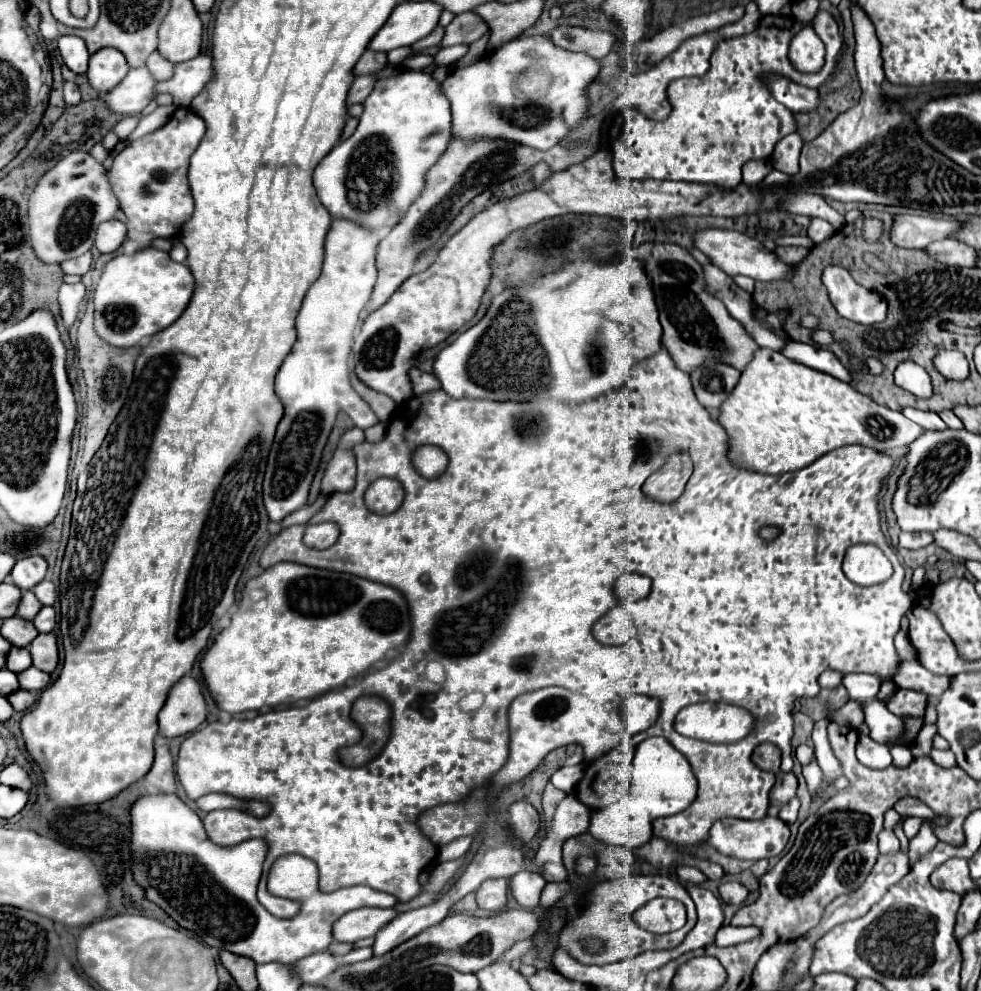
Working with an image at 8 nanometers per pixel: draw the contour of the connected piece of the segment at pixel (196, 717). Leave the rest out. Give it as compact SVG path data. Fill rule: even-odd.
M186 675L178 681L158 715L160 735L172 739L194 731L206 719L206 703L200 691L200 683Z

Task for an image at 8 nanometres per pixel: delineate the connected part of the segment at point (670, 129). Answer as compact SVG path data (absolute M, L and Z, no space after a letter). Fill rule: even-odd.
M818 13L814 29L820 39L828 39L824 67L814 75L802 75L788 59L790 39L800 31L794 17L766 15L764 25L748 35L718 43L710 57L710 71L704 77L674 79L666 93L672 105L666 121L650 121L640 117L636 109L620 111L608 129L612 147L612 165L620 179L674 179L716 183L720 187L736 187L742 181L740 169L750 159L770 159L774 145L796 131L792 111L774 101L768 87L760 79L762 73L778 73L794 83L812 89L822 87L836 69L836 57L842 45L838 23L830 13Z

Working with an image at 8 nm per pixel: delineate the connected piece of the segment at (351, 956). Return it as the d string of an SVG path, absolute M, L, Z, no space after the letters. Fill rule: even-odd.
M362 947L362 949L354 949L354 951L350 951L350 953L346 953L344 957L342 957L342 963L346 965L346 963L358 963L358 961L364 961L364 959L370 959L372 957L372 949L370 947Z

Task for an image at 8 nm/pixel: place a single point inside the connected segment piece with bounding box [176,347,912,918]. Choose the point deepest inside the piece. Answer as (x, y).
(553, 490)

